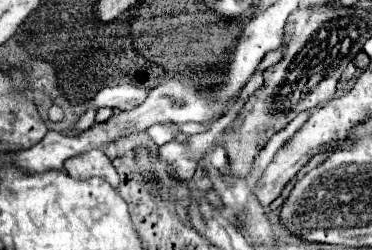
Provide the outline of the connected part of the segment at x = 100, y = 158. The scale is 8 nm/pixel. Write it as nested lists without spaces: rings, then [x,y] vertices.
[[[92,149],[92,151],[86,151],[86,153],[80,153],[80,155],[74,155],[74,157],[66,159],[64,169],[68,171],[70,177],[80,177],[80,179],[100,177],[100,179],[108,181],[114,189],[120,183],[118,173],[112,167],[110,159],[98,149]]]

